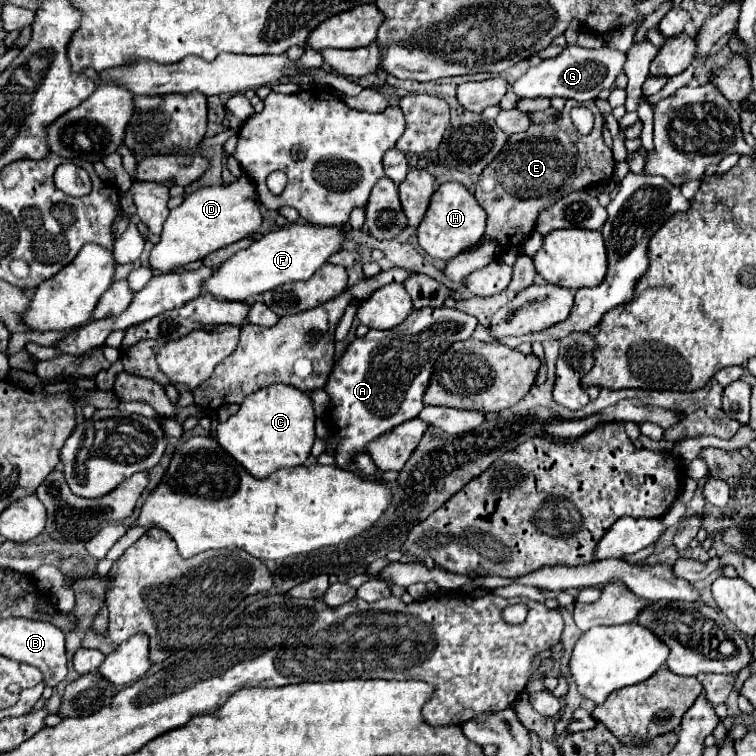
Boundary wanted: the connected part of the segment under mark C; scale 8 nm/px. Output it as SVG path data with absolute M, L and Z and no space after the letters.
M270 384L266 388L260 388L258 392L244 398L240 410L234 416L218 424L216 440L220 440L220 446L224 446L226 452L232 452L232 458L238 460L254 478L266 478L282 466L302 466L310 456L310 448L316 440L316 414L312 398L308 392L302 392L296 386L288 384Z

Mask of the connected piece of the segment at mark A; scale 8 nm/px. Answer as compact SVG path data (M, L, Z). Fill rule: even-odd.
M420 308L414 310L402 324L398 324L392 330L370 330L364 338L356 338L348 350L344 352L344 356L336 362L332 376L328 378L326 384L326 392L332 398L330 404L330 412L328 412L328 426L332 436L326 440L326 444L330 442L338 442L338 450L336 450L336 466L346 468L350 458L356 452L364 452L366 442L378 438L380 434L384 434L386 430L412 420L420 414L420 410L424 408L422 404L422 396L428 388L428 360L436 360L436 356L440 352L444 352L450 344L458 342L458 340L468 340L474 332L474 328L478 326L478 320L466 312L460 312L456 308Z

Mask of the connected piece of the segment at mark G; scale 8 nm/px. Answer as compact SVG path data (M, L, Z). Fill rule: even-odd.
M573 19L565 32L565 37L567 38L567 31L569 31L570 46L560 52L556 58L548 58L548 60L542 60L538 66L530 66L530 70L516 80L516 84L512 86L512 92L516 92L520 98L536 98L536 96L546 96L546 98L552 98L552 96L560 96L560 98L574 98L576 102L586 102L586 100L594 100L604 88L612 88L616 76L622 72L622 66L626 62L626 54L618 48L612 48L612 46L600 46L596 50L588 50L588 48L580 48L575 44L575 29L579 28L579 23L576 19Z

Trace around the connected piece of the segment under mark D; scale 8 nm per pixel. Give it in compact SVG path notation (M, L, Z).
M242 176L236 184L208 186L186 196L178 208L170 210L170 216L164 222L160 242L154 244L150 252L150 268L154 272L168 274L178 268L184 268L194 260L206 258L210 252L216 252L228 244L234 244L254 234L262 224L258 198L254 190L256 188L252 180L248 176Z

